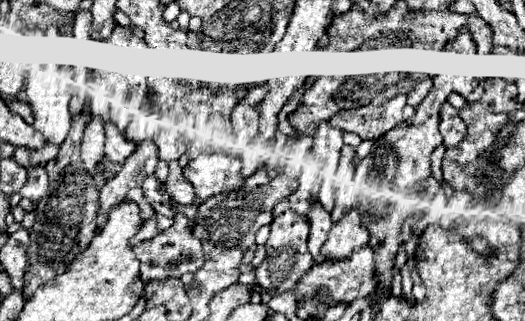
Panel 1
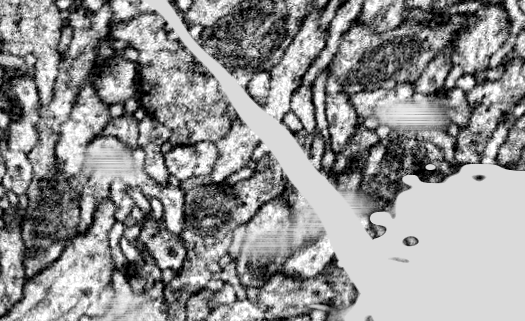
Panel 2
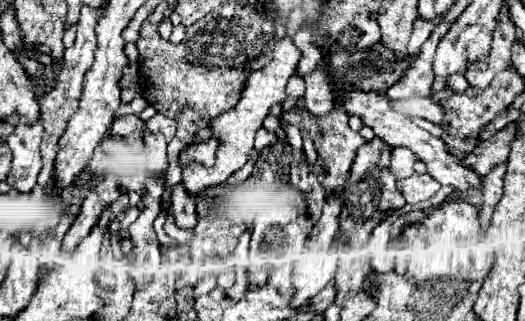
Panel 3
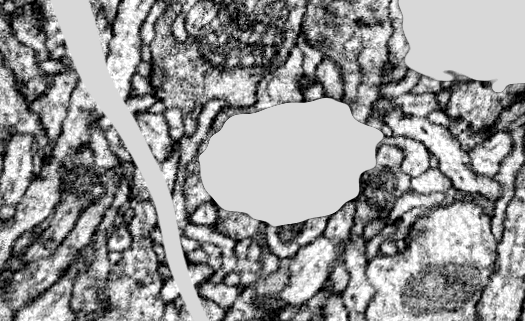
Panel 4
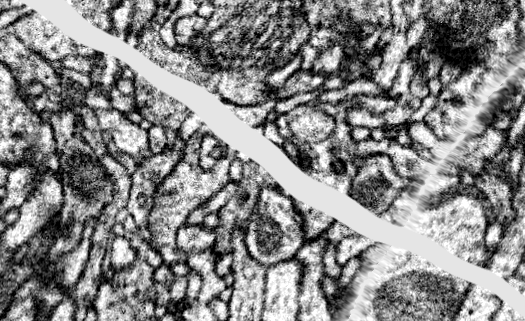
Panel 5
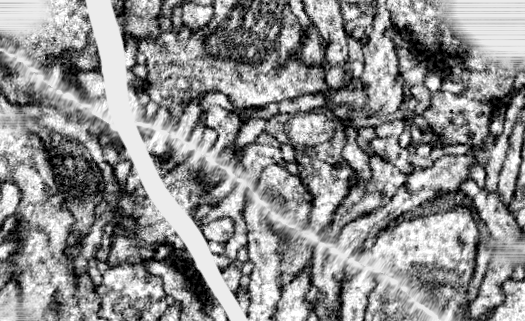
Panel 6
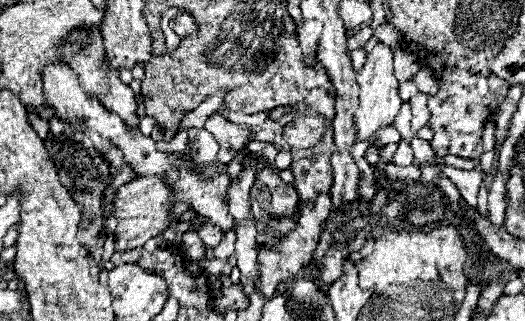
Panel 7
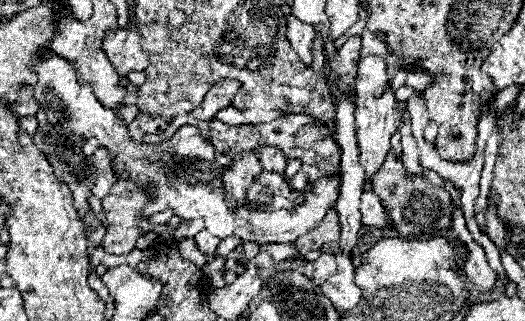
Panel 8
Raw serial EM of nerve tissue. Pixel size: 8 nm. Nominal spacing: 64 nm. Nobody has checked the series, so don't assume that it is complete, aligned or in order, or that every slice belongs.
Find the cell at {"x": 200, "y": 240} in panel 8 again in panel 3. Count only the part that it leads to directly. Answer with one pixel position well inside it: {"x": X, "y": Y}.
{"x": 183, "y": 206}

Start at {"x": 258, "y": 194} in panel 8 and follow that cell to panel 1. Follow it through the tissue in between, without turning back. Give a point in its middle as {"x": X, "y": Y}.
{"x": 288, "y": 261}

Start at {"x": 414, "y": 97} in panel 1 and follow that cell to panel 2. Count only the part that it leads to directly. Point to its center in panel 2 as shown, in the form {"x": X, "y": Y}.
{"x": 435, "y": 75}

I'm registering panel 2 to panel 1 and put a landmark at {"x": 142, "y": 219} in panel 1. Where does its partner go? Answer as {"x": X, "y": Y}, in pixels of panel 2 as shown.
{"x": 127, "y": 205}

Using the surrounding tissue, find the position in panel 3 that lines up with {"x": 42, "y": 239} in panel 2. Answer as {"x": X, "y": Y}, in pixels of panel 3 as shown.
{"x": 42, "y": 233}

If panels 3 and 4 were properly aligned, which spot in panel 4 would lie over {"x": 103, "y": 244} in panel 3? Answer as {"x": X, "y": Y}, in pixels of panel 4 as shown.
{"x": 99, "y": 250}

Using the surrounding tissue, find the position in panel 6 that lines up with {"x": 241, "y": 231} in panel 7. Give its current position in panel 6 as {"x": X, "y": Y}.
{"x": 253, "y": 231}

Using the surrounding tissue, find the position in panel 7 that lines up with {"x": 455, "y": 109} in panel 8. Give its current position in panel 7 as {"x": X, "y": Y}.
{"x": 455, "y": 113}

